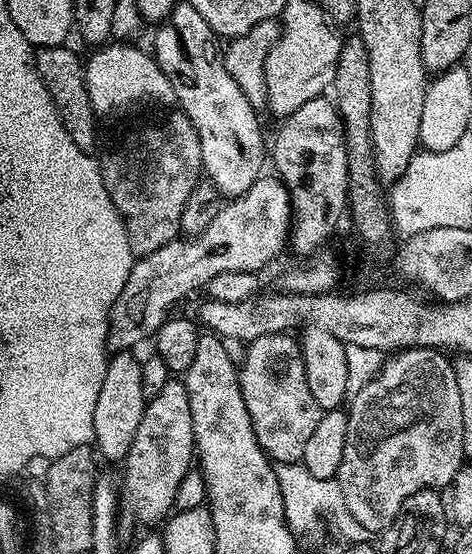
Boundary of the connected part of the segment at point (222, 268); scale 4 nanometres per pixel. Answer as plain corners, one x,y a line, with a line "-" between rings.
277,175
259,176
245,194
223,203
216,218
212,218
208,230
204,230
204,234
193,238
175,238
164,246
160,246
160,250
152,250
152,254
135,259
132,270
128,274
128,282
124,282
124,290
120,290
120,298
116,298
110,311
107,345
114,352
128,352
137,349
137,344
142,344
145,340
146,343
153,341
154,335
168,318
166,308
172,307
177,300
190,295
197,288
205,289
206,284
212,282
212,278
216,278
216,274
261,273
260,270
265,264
272,263
282,251
287,251
291,223
290,189
278,179

